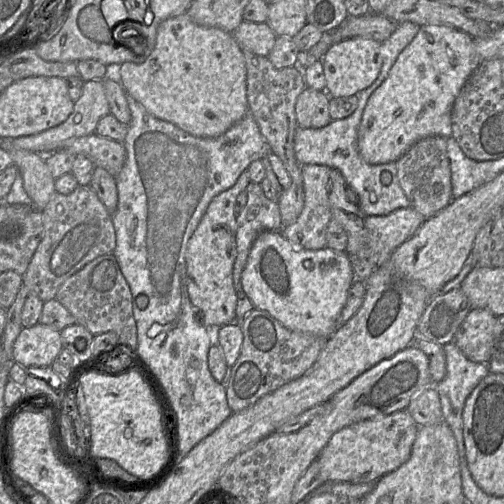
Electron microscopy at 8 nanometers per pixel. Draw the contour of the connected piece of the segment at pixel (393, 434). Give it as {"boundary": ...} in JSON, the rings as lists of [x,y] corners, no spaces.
{"boundary":[[[401,410],[339,430],[332,435],[316,459],[324,481],[352,484],[375,483],[408,460],[418,428],[418,424],[407,410]]]}

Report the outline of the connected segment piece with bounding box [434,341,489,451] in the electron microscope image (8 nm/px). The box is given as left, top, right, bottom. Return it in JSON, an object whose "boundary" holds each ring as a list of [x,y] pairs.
{"boundary":[[[452,341],[443,345],[446,358],[446,375],[434,387],[439,395],[443,421],[451,429],[459,451],[463,442],[463,410],[465,402],[489,373],[488,364],[469,360]]]}

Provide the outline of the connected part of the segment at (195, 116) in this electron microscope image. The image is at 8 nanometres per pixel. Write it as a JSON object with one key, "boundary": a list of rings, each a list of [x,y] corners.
{"boundary":[[[187,12],[161,22],[155,48],[147,59],[140,64],[122,63],[117,67],[116,76],[126,93],[149,113],[196,137],[216,138],[249,113],[245,58],[233,34],[218,27],[198,25]]]}

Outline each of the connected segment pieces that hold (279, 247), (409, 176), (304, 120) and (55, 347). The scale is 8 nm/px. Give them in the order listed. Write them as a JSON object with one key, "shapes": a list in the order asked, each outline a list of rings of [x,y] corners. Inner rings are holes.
{"shapes":[[[[267,231],[254,241],[241,274],[245,294],[254,308],[272,315],[286,328],[328,339],[341,327],[341,312],[347,300],[348,290],[355,281],[355,273],[346,251],[329,247],[318,250],[303,250],[293,246],[281,231]]],[[[429,136],[413,144],[397,161],[399,184],[412,208],[425,219],[446,208],[452,198],[451,170],[447,155],[447,138]]],[[[306,87],[295,104],[297,123],[302,128],[322,128],[331,122],[330,96],[326,91]]],[[[37,323],[21,330],[13,346],[13,359],[23,368],[51,367],[62,349],[60,332]]]]}

